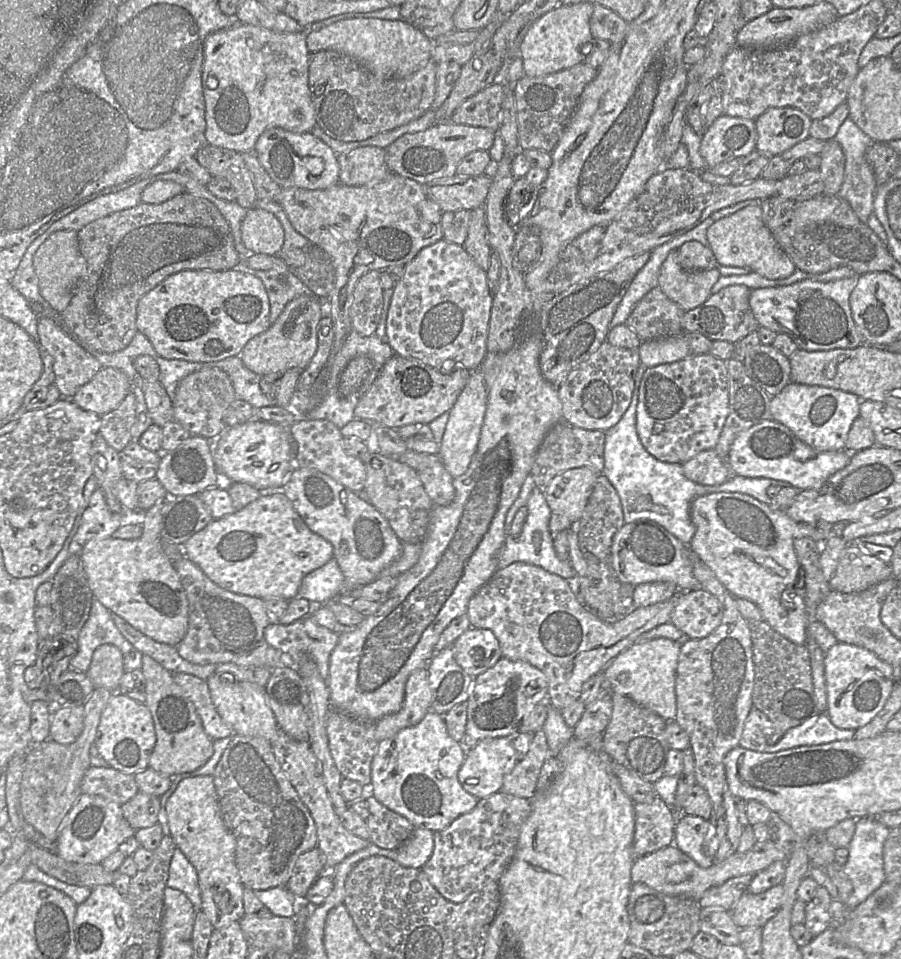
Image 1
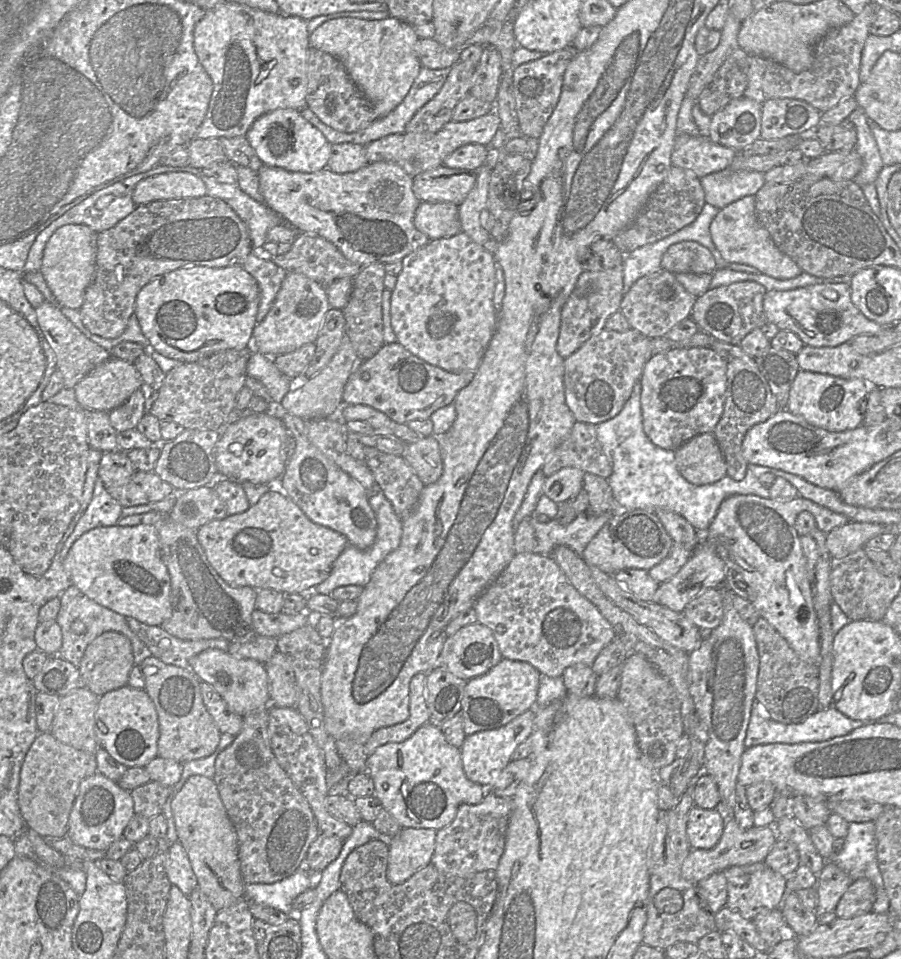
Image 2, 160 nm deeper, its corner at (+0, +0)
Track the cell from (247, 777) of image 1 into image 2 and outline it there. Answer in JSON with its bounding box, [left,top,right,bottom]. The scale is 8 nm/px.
[213,707,320,884]

